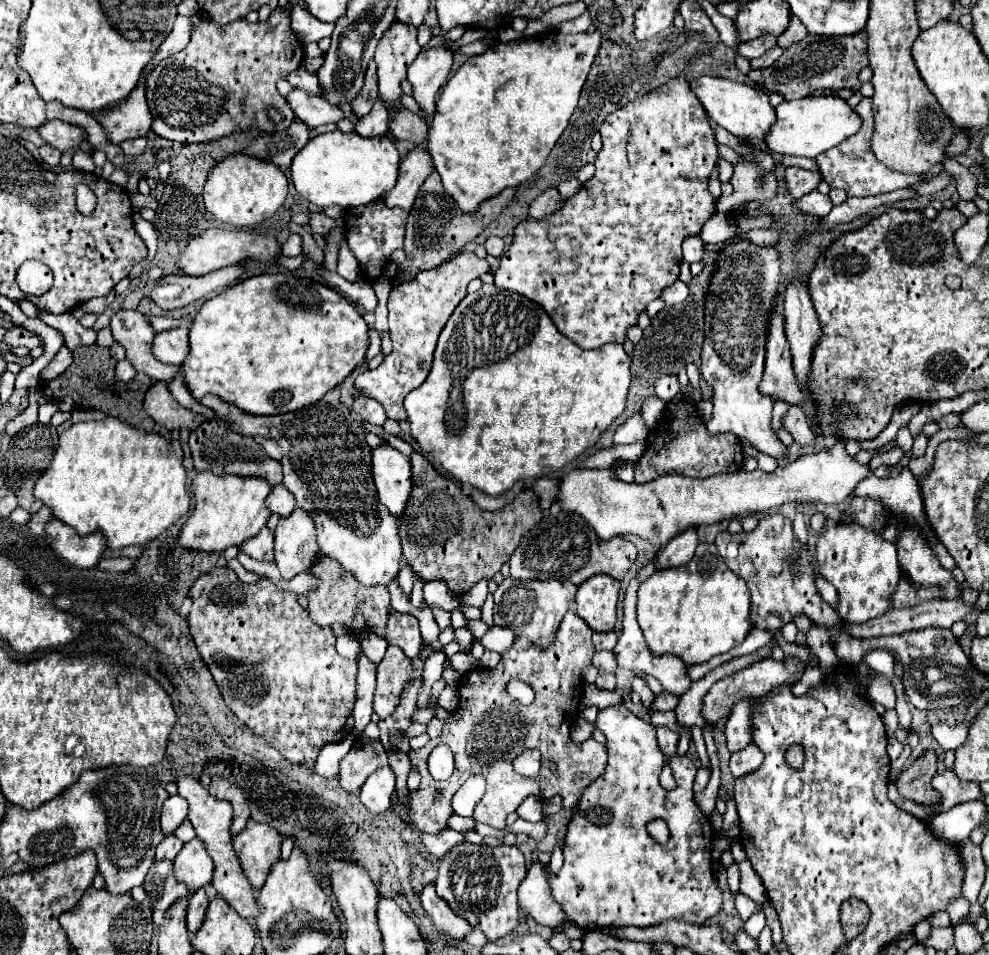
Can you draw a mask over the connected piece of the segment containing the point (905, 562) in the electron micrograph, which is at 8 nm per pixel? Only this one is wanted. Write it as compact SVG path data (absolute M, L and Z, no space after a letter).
M908 526L904 530L904 534L900 536L900 540L896 542L896 546L898 546L898 562L916 586L938 584L946 592L944 598L960 596L960 592L956 588L958 582L954 580L952 572L948 572L940 566L938 558L934 556L934 552L926 544L924 536L916 528Z

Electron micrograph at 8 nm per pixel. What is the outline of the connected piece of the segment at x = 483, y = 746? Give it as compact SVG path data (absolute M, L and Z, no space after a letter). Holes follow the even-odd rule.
M568 612L560 624L560 634L556 642L546 652L536 650L524 638L516 638L514 646L502 654L502 660L496 668L476 668L462 676L458 692L460 706L452 716L452 722L444 724L442 736L432 739L420 750L410 750L408 758L414 770L420 774L418 790L410 792L406 802L400 796L392 796L392 814L404 820L404 824L420 834L438 834L448 828L452 816L452 796L472 774L482 774L486 780L486 792L476 806L476 822L488 824L502 830L506 826L506 816L514 812L522 800L534 794L540 800L548 800L556 794L562 798L562 808L574 808L582 790L594 782L606 768L606 748L594 738L588 738L584 744L570 742L570 726L576 720L578 700L580 700L580 674L590 666L594 654L592 630L578 618L576 612ZM522 678L522 682L536 682L536 698L530 706L514 702L504 686L508 680ZM436 742L444 742L454 752L456 768L446 782L436 782L428 772L428 756ZM536 748L542 754L540 774L526 778L514 772L512 760L520 752ZM550 762L556 762L556 770L550 770Z

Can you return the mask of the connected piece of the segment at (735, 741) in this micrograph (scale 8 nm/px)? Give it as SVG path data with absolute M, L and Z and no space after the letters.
M748 698L744 702L738 702L728 718L726 732L728 732L728 750L730 752L738 752L752 742L752 738L750 738L750 712L752 712L754 702L758 702L758 700Z

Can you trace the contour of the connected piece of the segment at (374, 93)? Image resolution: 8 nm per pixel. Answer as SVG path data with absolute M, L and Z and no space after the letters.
M370 62L366 76L364 76L364 86L358 92L358 96L350 102L350 106L352 106L354 114L366 116L376 100L378 100L378 76L376 76L376 64Z

